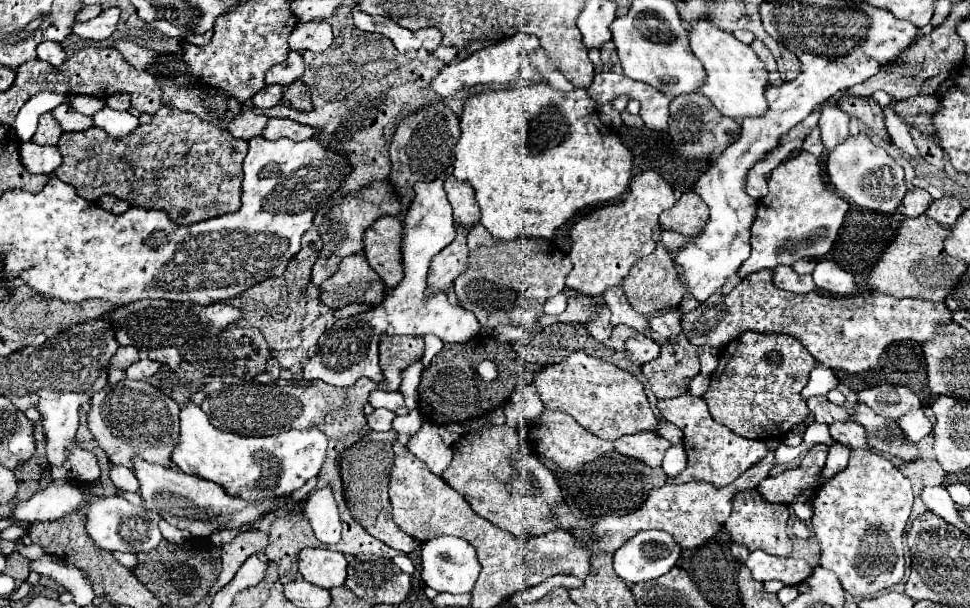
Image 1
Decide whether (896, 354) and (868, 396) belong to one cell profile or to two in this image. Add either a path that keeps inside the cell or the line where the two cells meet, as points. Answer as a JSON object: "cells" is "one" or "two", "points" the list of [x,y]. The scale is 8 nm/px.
{"cells":"two","points":[[857,392],[885,383],[899,384],[908,387],[913,393],[915,393],[915,395],[917,395],[917,397],[919,397],[922,408]]}

